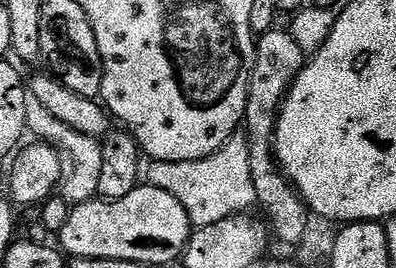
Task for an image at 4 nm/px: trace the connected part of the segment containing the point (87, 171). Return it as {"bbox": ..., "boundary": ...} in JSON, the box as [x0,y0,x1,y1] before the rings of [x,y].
{"bbox":[25,93,101,207],"boundary":[[[26,93],[25,99],[27,100],[26,131],[37,137],[34,139],[54,146],[61,156],[61,184],[59,187],[61,201],[70,207],[94,201],[99,188],[101,142],[83,132],[75,132],[75,128],[63,124],[63,120],[55,120],[55,116],[51,116],[51,112],[47,112],[47,108],[43,104],[39,104],[39,100],[35,100],[33,93]]]}

